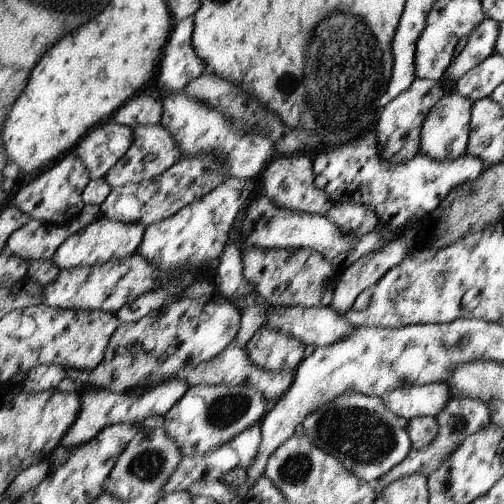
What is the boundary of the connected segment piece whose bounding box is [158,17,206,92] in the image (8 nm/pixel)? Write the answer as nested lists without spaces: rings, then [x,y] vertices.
[[[186,17],[176,23],[176,28],[172,31],[172,41],[168,40],[163,60],[160,60],[158,86],[162,90],[183,91],[190,80],[199,78],[204,72],[206,62],[194,52],[191,34],[191,18]]]

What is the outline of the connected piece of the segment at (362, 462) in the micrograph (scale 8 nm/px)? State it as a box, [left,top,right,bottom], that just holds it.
[302,393,414,484]

